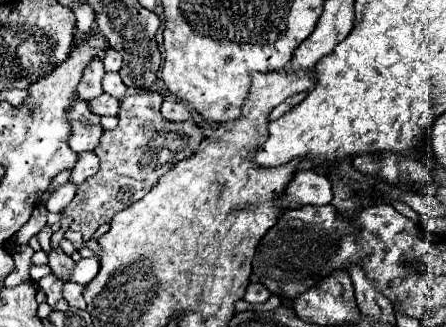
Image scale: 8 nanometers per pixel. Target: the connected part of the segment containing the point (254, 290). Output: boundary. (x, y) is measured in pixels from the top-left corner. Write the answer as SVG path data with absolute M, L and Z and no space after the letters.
M250 283L244 299L246 299L248 303L254 303L254 305L256 305L256 303L266 303L270 295L272 295L272 293L266 291L266 287L264 287L262 283Z

